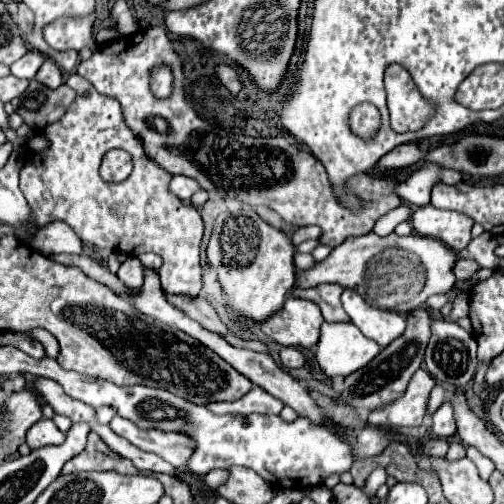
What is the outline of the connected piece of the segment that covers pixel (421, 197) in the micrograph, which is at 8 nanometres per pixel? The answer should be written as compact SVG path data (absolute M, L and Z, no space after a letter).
M426 162L418 168L406 182L398 184L398 194L410 206L426 206L430 202L430 192L436 184L458 184L462 176L450 168L442 168L442 164Z

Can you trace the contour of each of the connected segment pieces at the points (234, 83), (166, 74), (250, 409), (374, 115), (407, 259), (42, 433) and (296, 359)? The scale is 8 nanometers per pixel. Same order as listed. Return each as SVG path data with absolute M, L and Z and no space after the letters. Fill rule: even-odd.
M220 64L220 66L216 66L216 74L218 74L218 78L222 80L222 84L224 84L232 94L238 94L238 92L242 90L242 80L240 80L240 76L238 76L236 66Z
M154 66L150 72L150 90L156 94L156 98L168 98L174 88L174 74L168 66Z
M254 386L246 396L234 402L212 402L208 404L208 410L214 414L280 414L284 408L282 402L278 402L274 396L266 394L260 386Z
M358 104L352 114L350 114L350 130L362 138L362 140L370 140L376 136L380 130L380 112L374 104Z
M370 232L358 238L348 238L344 244L336 246L330 258L316 264L314 270L306 270L300 274L298 286L310 288L322 282L334 282L342 288L360 290L360 294L366 296L366 302L374 306L394 312L410 312L414 308L420 308L430 296L450 292L456 282L456 260L458 254L436 238L426 238L418 234L390 234L380 238Z
M40 420L32 426L32 430L26 434L26 444L36 450L42 446L52 446L52 444L62 444L66 436L56 428L52 420Z
M282 348L280 362L286 368L302 368L304 362L306 362L306 358L304 358L304 354L302 354L300 348Z

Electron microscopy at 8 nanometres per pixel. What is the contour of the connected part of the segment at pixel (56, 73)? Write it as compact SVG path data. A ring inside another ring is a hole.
M50 58L40 66L40 70L36 72L34 80L42 82L48 88L58 88L62 84L62 72L58 70L58 66L54 62L50 62Z

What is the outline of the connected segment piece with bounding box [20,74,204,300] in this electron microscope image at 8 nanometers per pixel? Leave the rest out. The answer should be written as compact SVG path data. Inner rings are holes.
M74 74L74 90L80 102L70 106L68 124L46 126L42 136L48 140L48 148L42 152L24 150L22 154L20 190L34 216L34 226L64 220L84 244L124 254L136 254L142 246L142 254L160 254L164 258L164 266L158 273L162 290L166 290L166 294L186 296L188 300L196 298L202 290L202 216L194 206L184 206L168 192L172 174L146 158L142 142L126 126L116 98L98 94L94 86L78 74ZM84 92L88 92L88 96L84 96ZM112 148L130 152L134 160L130 178L120 184L100 178L100 162Z

